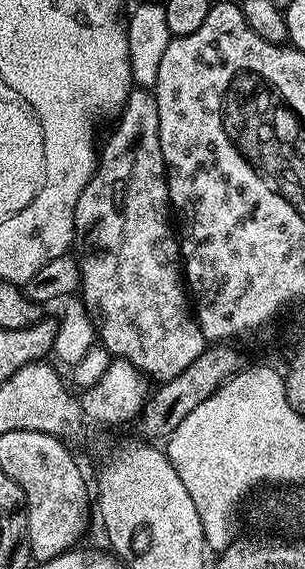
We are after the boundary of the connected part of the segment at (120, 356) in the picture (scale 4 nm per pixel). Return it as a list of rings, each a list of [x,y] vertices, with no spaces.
[[[143,87],[132,88],[117,120],[119,122],[116,123],[115,130],[112,131],[111,138],[107,141],[107,146],[104,149],[102,146],[101,152],[98,154],[95,174],[92,175],[91,182],[87,184],[85,191],[81,191],[81,199],[77,199],[73,253],[79,262],[79,289],[81,290],[83,306],[87,308],[87,313],[95,322],[98,340],[107,348],[107,352],[111,354],[112,358],[133,363],[133,367],[138,369],[140,373],[151,379],[156,377],[156,382],[162,383],[181,375],[181,371],[185,371],[185,367],[189,367],[195,359],[202,355],[203,350],[208,348],[209,342],[203,337],[203,332],[193,312],[192,302],[189,300],[189,290],[185,284],[177,233],[173,228],[173,210],[167,200],[167,165],[161,155],[159,116],[157,115],[154,92]]]

